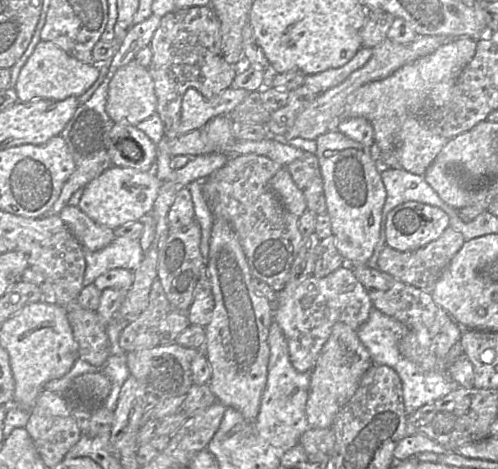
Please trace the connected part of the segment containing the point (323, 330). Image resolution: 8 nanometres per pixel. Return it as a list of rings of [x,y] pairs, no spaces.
[[[345,264],[322,278],[311,275],[293,292],[285,292],[284,289],[277,292],[273,320],[279,324],[287,340],[293,367],[304,373],[314,368],[336,323],[343,322],[358,330],[368,320],[372,307],[370,297],[353,268]]]

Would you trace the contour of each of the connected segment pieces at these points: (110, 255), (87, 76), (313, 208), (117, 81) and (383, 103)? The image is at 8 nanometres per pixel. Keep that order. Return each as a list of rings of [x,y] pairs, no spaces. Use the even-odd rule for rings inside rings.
[[[124,237],[115,238],[99,251],[84,250],[86,268],[83,286],[93,284],[98,276],[112,269],[122,268],[134,271],[142,261],[143,255],[139,240]]]
[[[41,40],[21,68],[15,84],[15,91],[19,102],[31,102],[36,99],[61,101],[71,96],[81,96],[98,77],[98,65],[85,64],[52,42]]]
[[[305,152],[302,157],[283,167],[288,169],[294,183],[303,192],[307,210],[315,215],[326,213],[323,179],[316,155]]]
[[[132,60],[119,68],[108,85],[106,112],[115,123],[136,126],[156,112],[154,82],[147,68]]]
[[[468,37],[449,39],[433,53],[402,66],[387,78],[363,85],[347,98],[342,118],[363,117],[367,119],[374,131],[375,153],[391,154],[397,158],[399,167],[413,174],[424,176],[449,140],[429,130],[420,121],[420,116],[428,109],[446,102],[450,89],[456,83],[464,67],[473,59],[476,46],[477,40]]]

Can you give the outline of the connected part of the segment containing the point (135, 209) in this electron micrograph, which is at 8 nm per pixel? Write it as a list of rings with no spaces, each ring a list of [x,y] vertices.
[[[110,166],[83,188],[77,207],[98,224],[111,229],[143,220],[148,216],[158,195],[161,182],[153,172]]]

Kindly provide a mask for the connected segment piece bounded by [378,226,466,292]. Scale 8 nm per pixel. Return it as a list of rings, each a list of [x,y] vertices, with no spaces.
[[[448,226],[439,238],[414,251],[401,252],[386,246],[379,256],[378,269],[405,284],[430,292],[465,242],[460,232]]]

